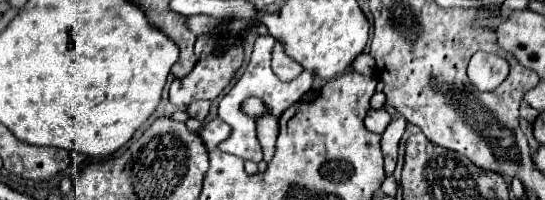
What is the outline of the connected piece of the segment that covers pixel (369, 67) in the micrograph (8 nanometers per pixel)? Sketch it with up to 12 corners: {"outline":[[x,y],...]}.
{"outline":[[362,53],[352,67],[362,74],[372,75],[375,61],[370,54]]}

